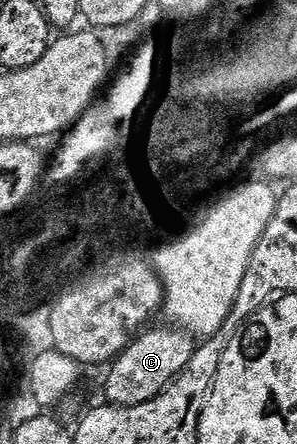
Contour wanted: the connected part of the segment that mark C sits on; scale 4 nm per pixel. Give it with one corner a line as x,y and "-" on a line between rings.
182,328
163,331
144,332
132,341
120,356
110,362
107,373
107,397
112,406
121,408
137,407
146,401
152,401
170,385
175,378
186,372
197,352
196,338

